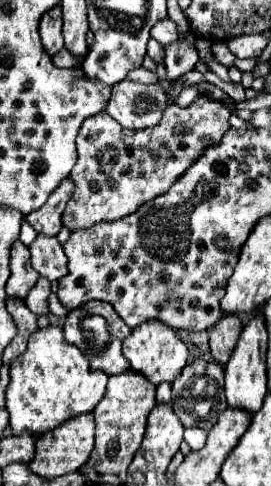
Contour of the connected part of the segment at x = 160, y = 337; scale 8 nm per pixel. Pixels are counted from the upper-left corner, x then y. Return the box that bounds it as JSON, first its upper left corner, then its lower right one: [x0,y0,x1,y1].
[122,323,188,385]

